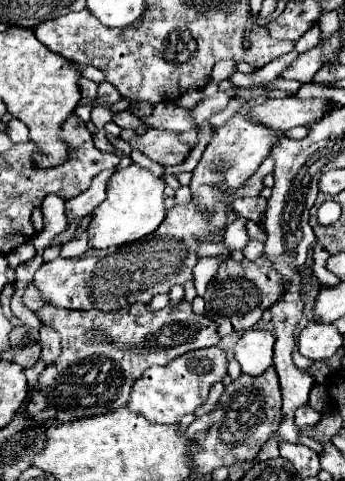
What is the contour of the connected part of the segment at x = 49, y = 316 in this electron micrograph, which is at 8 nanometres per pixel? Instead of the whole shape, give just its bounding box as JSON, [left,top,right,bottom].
[26,299,218,423]

